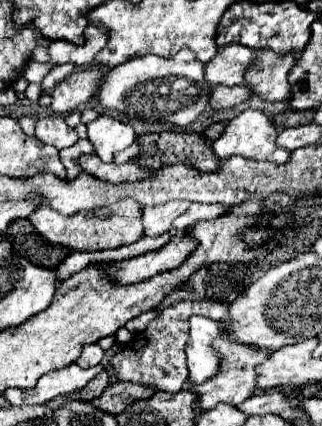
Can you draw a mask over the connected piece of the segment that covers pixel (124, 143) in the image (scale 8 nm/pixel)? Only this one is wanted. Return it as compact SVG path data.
M104 114L88 124L88 140L104 162L112 162L116 152L126 150L136 140L136 132L130 124Z

